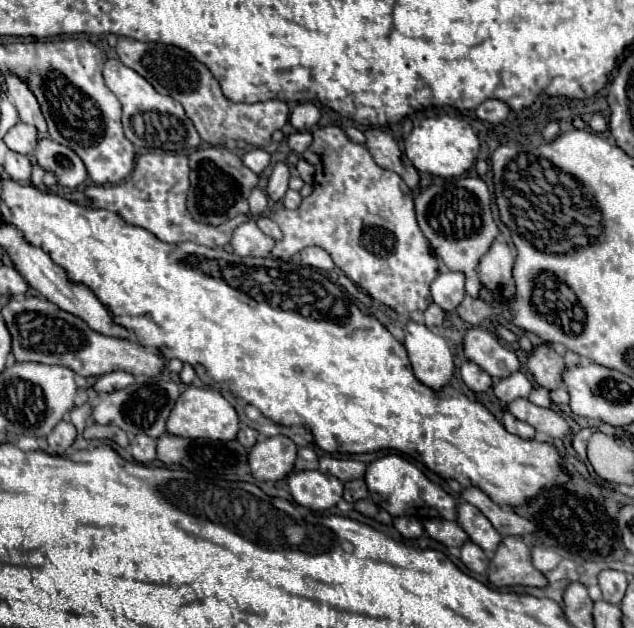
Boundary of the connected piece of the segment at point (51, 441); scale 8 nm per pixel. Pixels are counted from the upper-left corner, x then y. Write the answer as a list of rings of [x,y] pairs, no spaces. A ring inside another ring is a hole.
[[[60,421],[48,435],[48,445],[56,455],[64,455],[66,449],[74,443],[74,439],[76,439],[74,425],[68,421]]]

